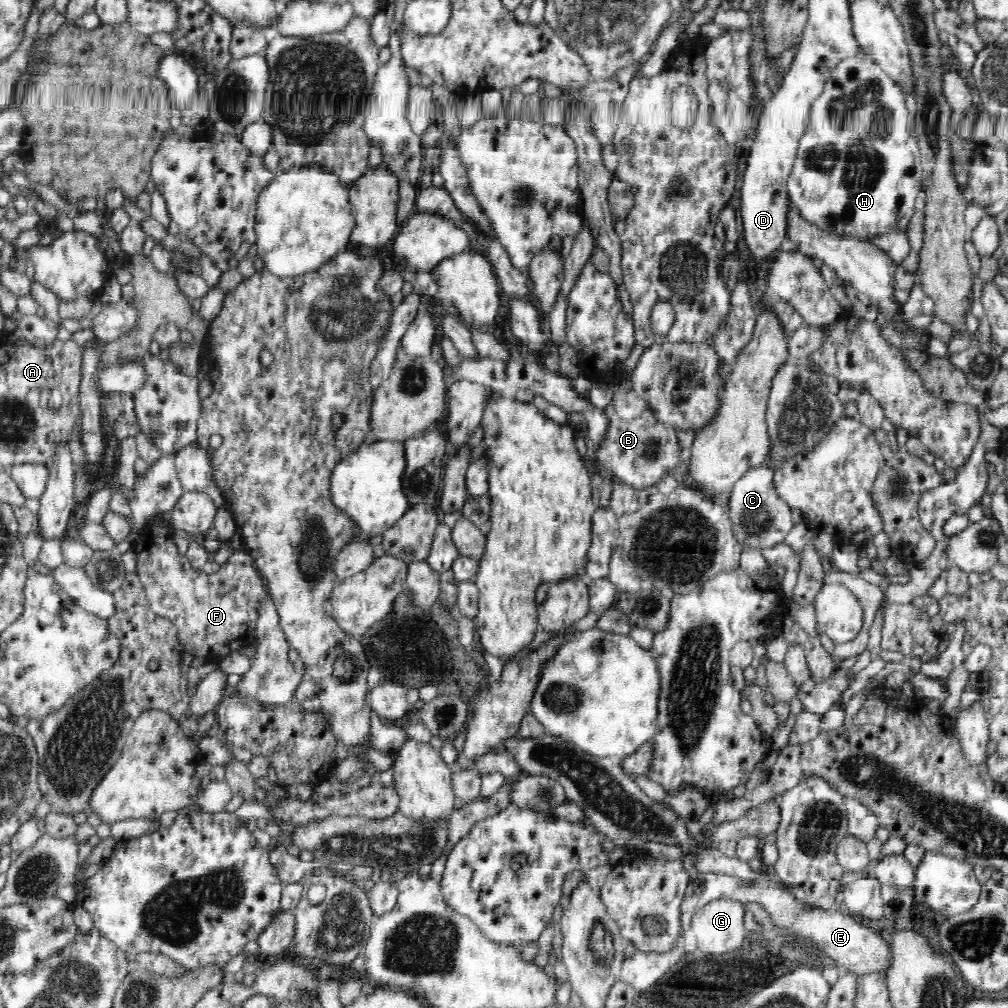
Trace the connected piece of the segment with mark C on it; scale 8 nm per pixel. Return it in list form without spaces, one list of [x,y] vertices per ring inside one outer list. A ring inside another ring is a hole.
[[[766,461],[759,468],[748,470],[736,482],[730,500],[728,500],[728,513],[726,512],[730,532],[738,541],[740,548],[748,547],[761,552],[762,549],[772,548],[786,541],[790,530],[795,526],[792,522],[792,510],[782,500],[780,493],[776,491],[774,474],[776,467],[772,467]]]

